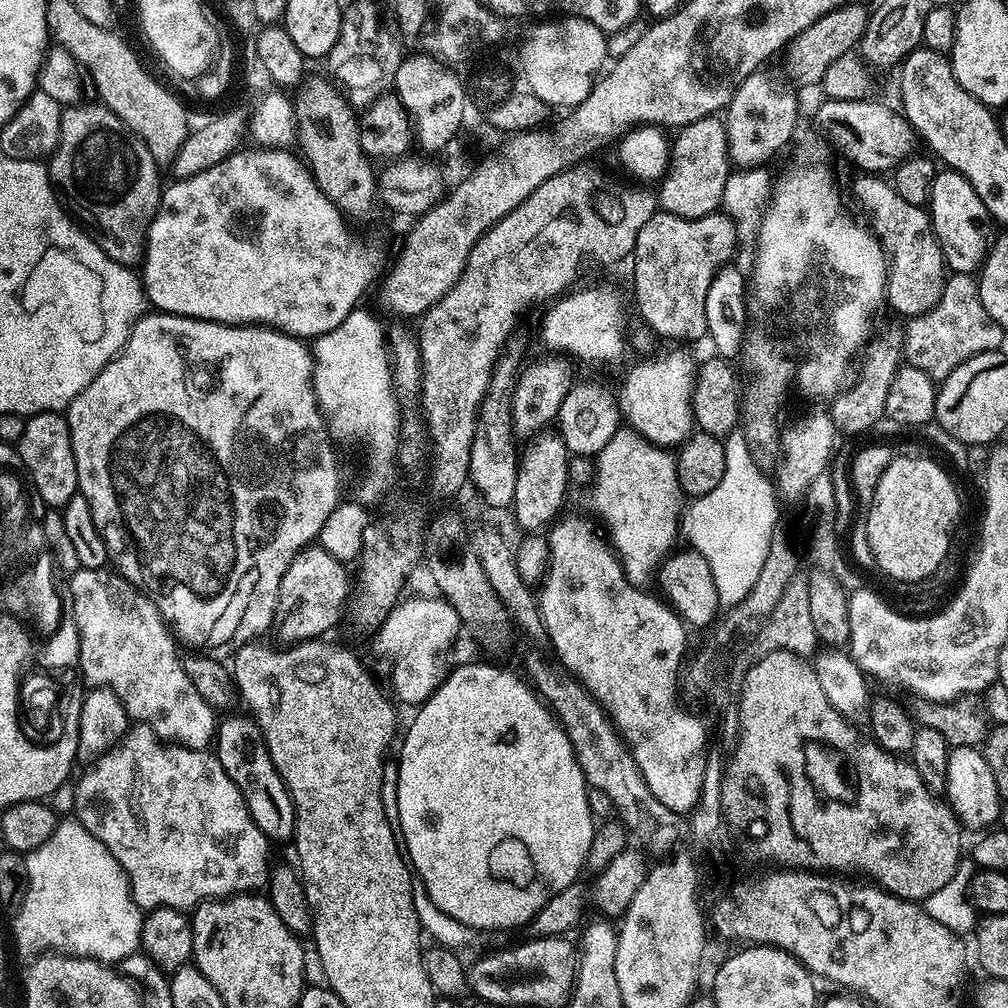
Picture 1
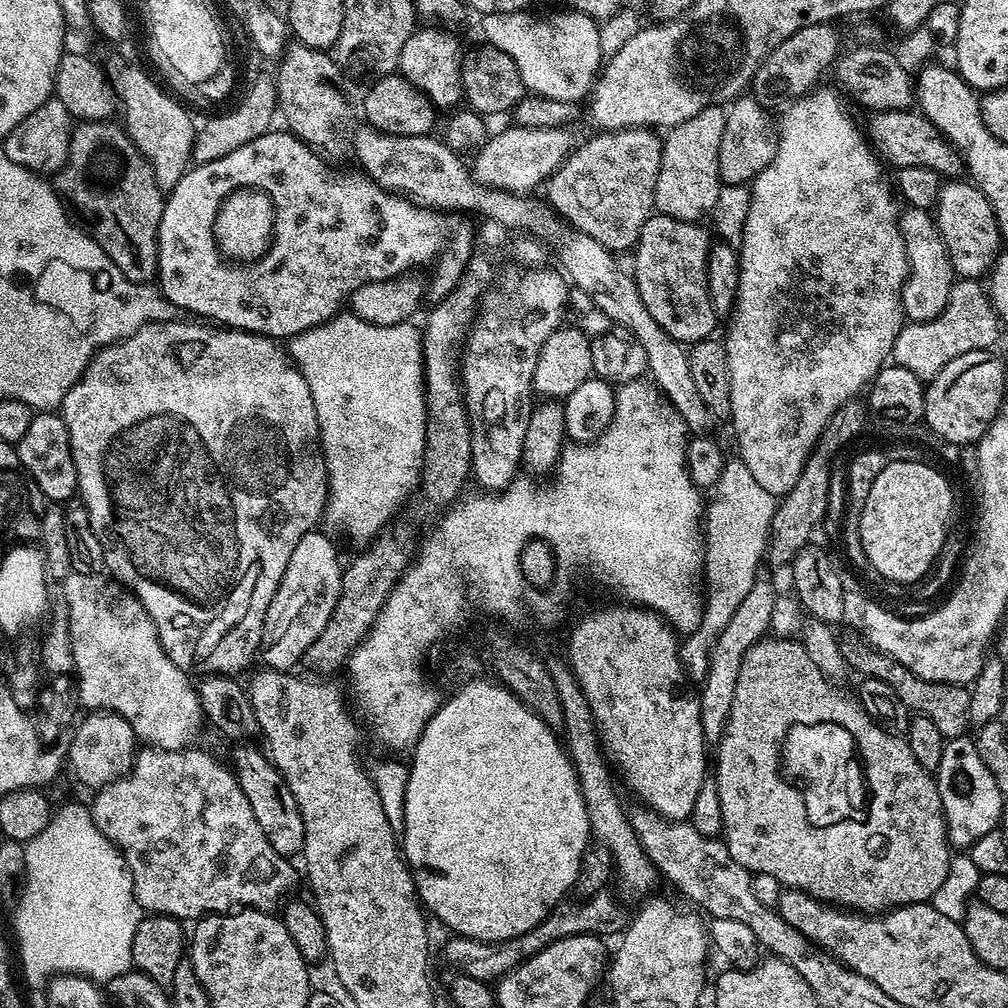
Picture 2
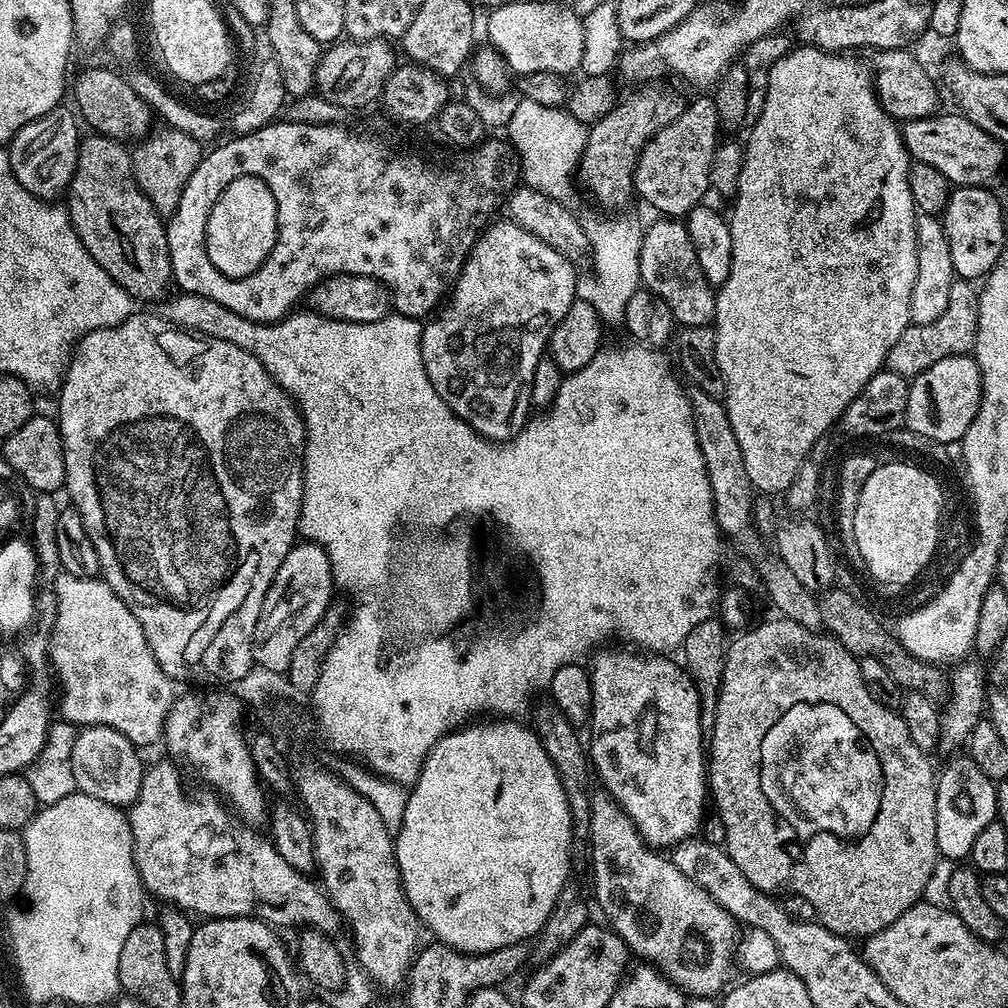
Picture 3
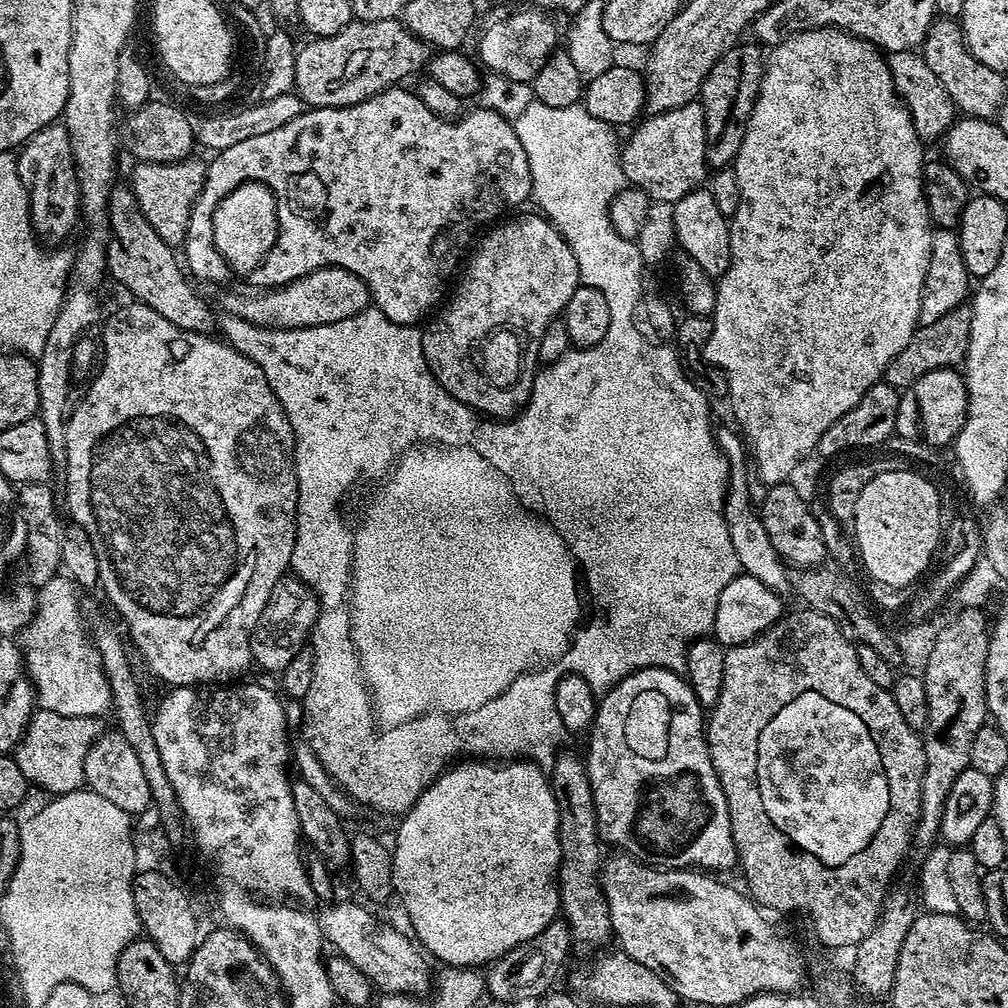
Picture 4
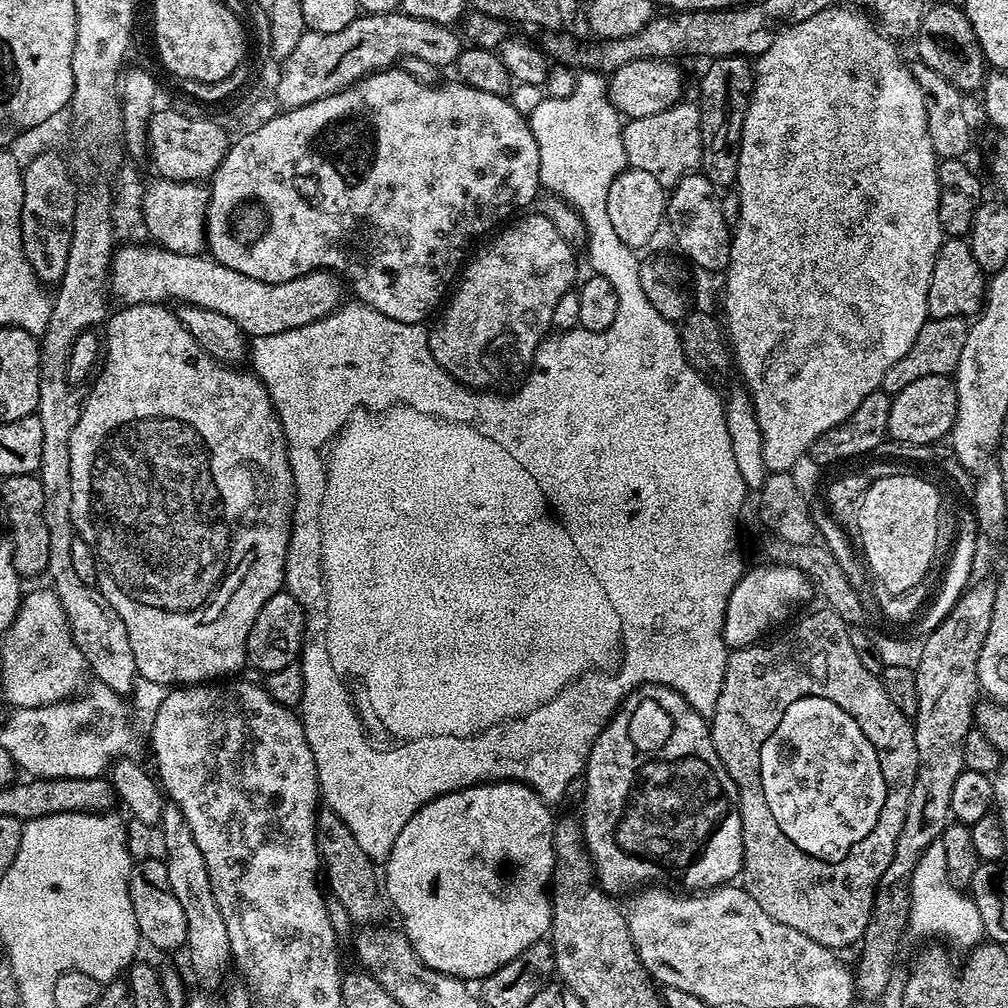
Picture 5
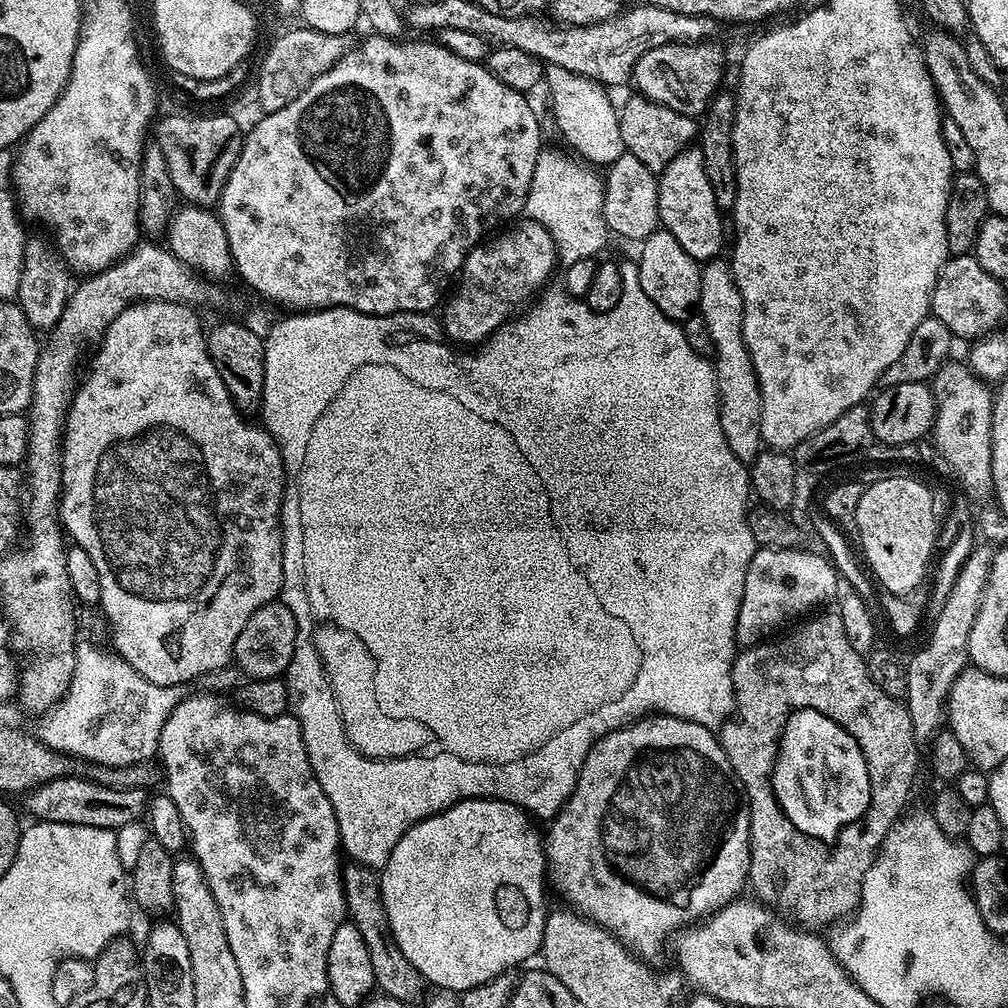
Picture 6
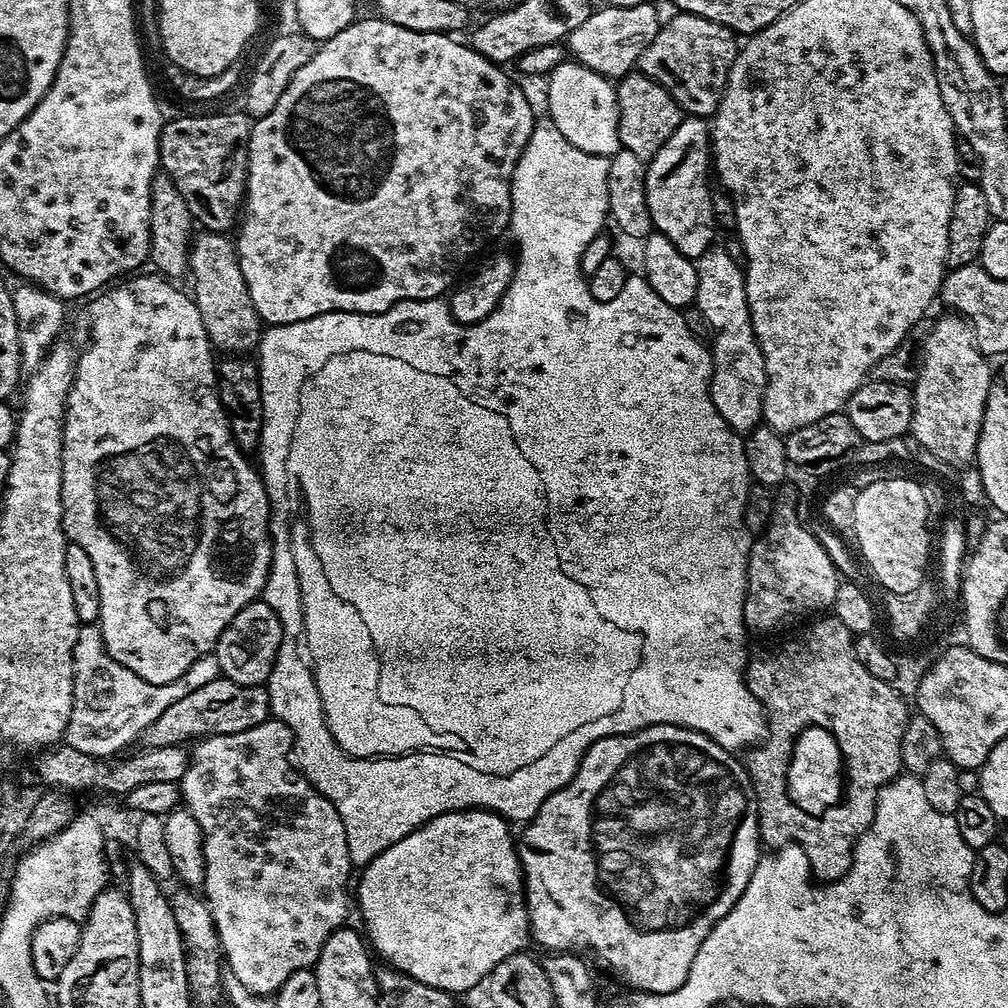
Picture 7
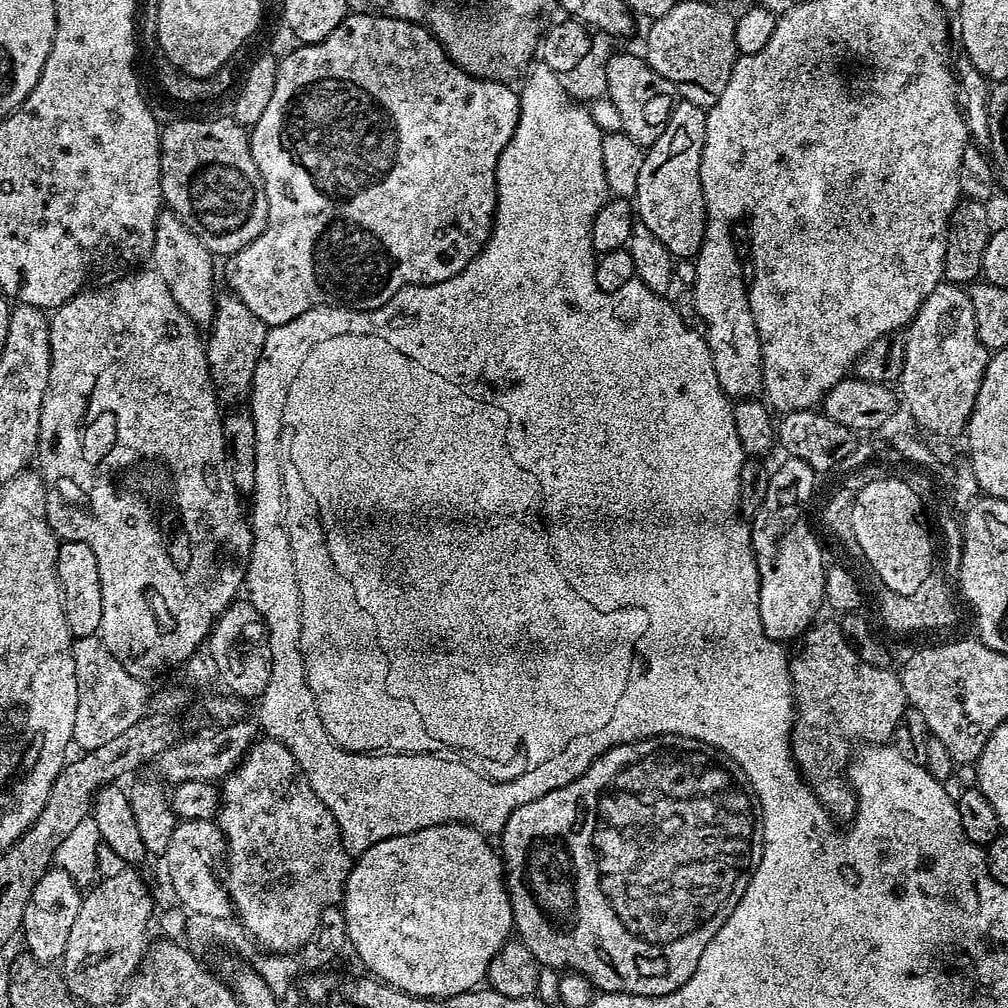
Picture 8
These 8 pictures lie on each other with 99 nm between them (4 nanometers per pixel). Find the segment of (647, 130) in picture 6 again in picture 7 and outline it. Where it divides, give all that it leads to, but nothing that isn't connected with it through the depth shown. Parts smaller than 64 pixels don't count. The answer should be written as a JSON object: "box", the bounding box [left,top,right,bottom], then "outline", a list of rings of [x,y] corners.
{"box":[615,70,682,161],"outline":[[[633,70],[620,77],[615,85],[620,111],[620,135],[621,149],[630,151],[642,161],[649,161],[662,150],[662,142],[678,130],[682,119],[680,108],[674,102],[672,93],[658,82],[654,82],[647,74],[639,70]]]}

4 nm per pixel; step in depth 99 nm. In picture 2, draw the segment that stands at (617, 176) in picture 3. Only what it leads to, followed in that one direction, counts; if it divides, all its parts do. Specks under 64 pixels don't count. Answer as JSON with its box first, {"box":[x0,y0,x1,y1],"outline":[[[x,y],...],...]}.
{"box":[547,128,662,254],"outline":[[[618,128],[615,130],[600,130],[597,136],[589,138],[585,144],[577,143],[568,154],[568,159],[548,177],[547,203],[551,204],[553,211],[577,232],[585,232],[602,246],[606,246],[613,254],[621,254],[627,250],[635,249],[642,226],[654,214],[654,190],[662,158],[662,136],[659,131],[651,128]]]}

